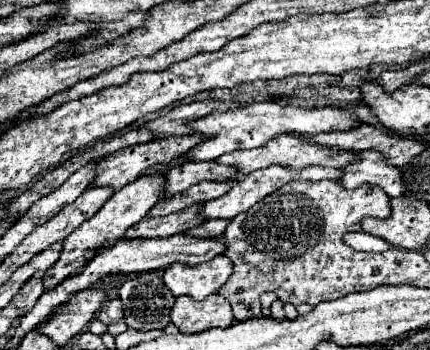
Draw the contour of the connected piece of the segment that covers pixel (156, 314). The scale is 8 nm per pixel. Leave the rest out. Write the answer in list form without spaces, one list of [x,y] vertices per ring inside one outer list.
[[[143,272],[123,282],[119,300],[123,302],[123,318],[129,328],[153,330],[169,324],[175,296],[167,290],[159,274]]]

